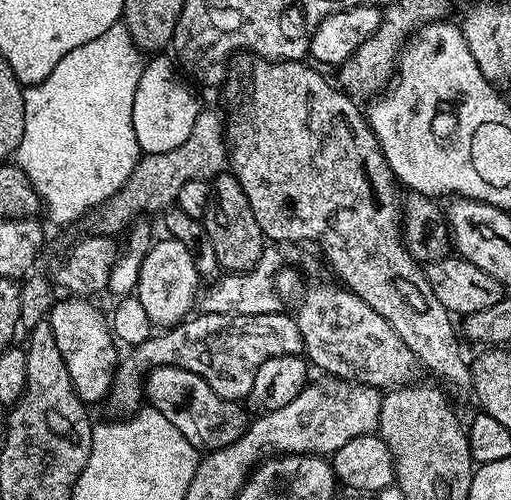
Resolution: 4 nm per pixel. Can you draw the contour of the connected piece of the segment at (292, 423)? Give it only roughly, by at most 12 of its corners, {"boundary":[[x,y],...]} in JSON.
{"boundary":[[311,380],[288,407],[262,413],[239,462],[333,455],[379,428],[383,394]]}

